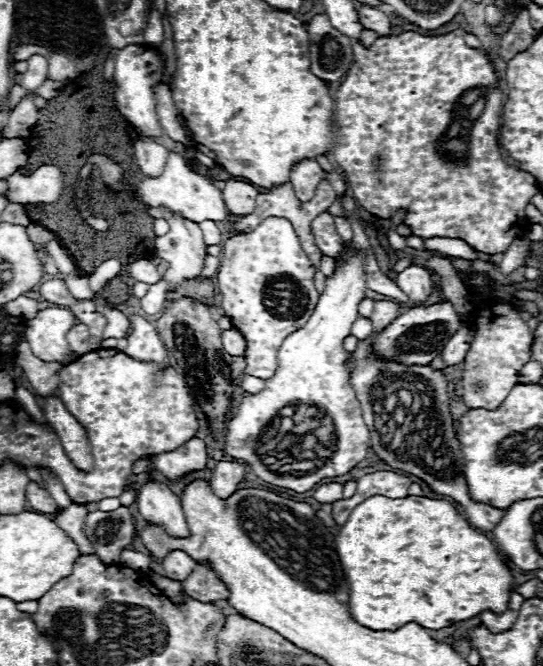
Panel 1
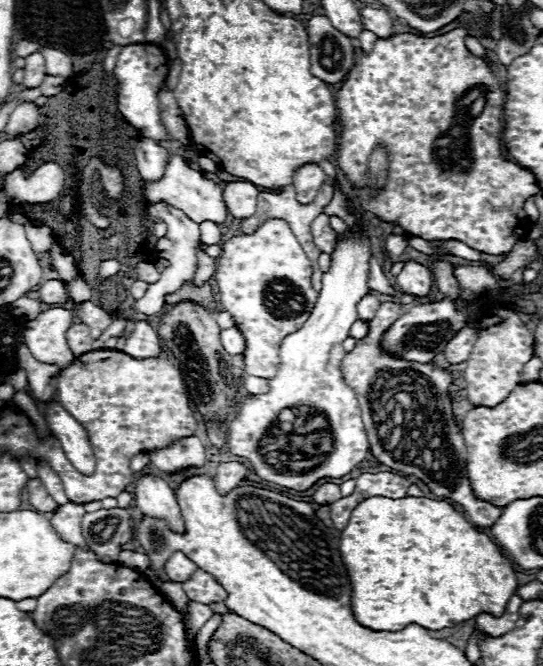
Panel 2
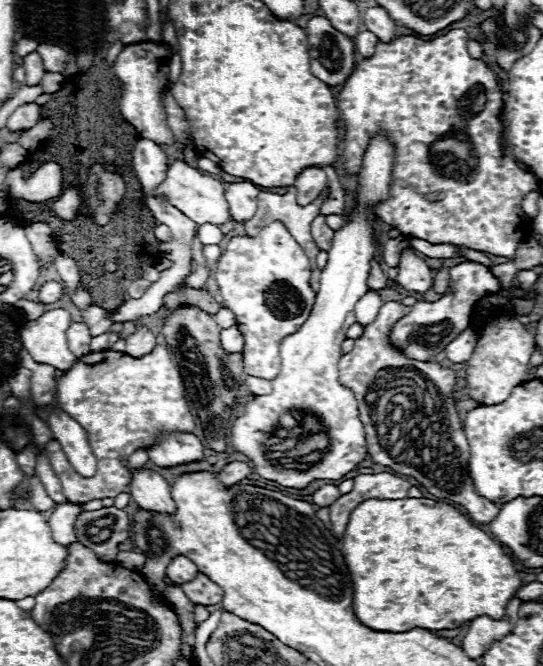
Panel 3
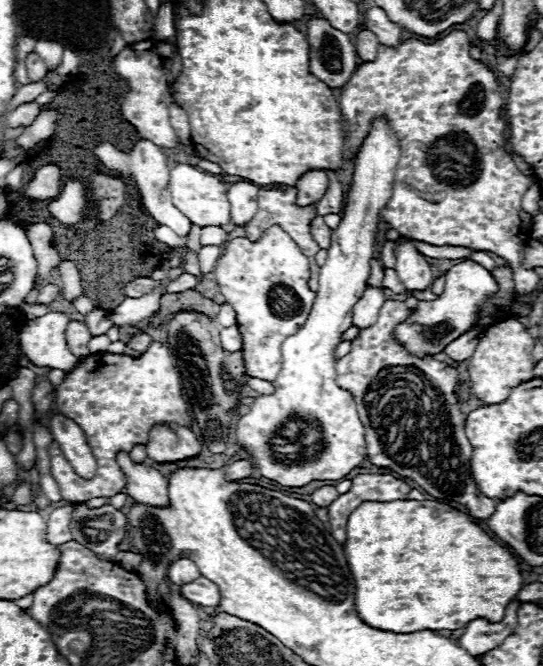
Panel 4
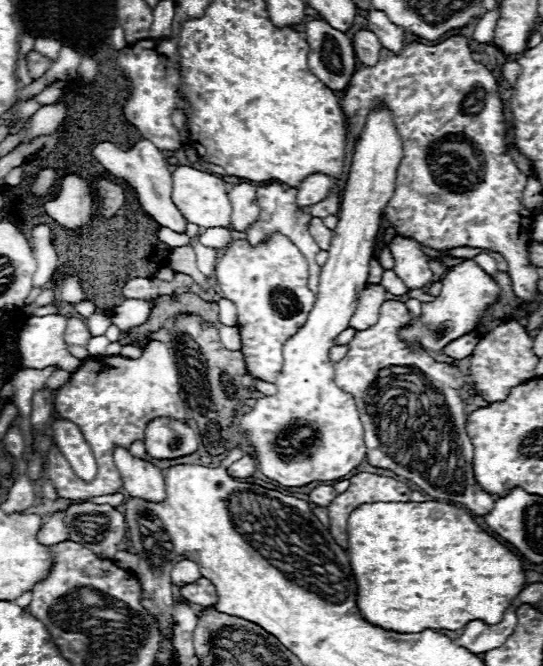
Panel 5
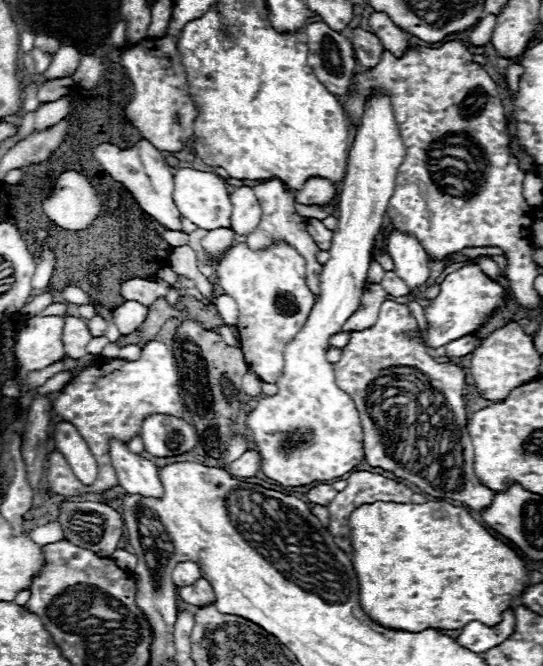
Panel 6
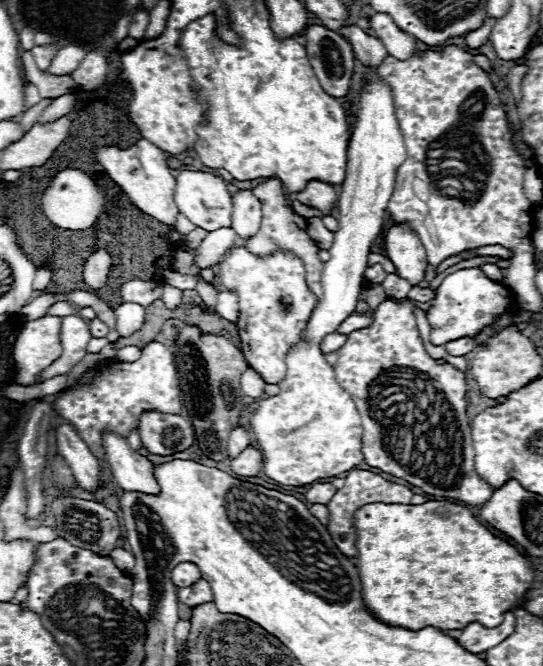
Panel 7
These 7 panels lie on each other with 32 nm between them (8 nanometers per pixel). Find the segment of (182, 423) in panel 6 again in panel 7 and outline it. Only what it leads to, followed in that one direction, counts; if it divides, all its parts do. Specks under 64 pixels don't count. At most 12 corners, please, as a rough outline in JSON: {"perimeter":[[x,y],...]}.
{"perimeter":[[146,412],[138,434],[150,454],[168,456],[196,444],[182,416]]}

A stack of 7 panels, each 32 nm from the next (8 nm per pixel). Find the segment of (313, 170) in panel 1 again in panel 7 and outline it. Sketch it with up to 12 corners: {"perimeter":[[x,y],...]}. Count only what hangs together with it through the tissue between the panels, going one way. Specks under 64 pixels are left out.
{"perimeter":[[312,180],[294,196],[306,206],[330,212],[338,192],[332,184]]}

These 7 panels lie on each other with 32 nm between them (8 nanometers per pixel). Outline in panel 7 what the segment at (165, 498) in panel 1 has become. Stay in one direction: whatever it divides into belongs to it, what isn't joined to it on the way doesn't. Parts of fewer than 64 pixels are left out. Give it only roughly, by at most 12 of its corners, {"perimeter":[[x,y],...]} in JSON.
{"perimeter":[[104,434],[116,484],[126,492],[160,494],[154,464],[126,438]]}

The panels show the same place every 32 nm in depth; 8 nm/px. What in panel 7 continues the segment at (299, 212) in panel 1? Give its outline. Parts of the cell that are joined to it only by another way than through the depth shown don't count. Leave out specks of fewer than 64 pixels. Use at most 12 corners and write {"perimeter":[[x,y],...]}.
{"perimeter":[[280,180],[256,186],[262,224],[246,240],[260,256],[278,248],[304,260],[308,288],[322,296],[324,262]]}

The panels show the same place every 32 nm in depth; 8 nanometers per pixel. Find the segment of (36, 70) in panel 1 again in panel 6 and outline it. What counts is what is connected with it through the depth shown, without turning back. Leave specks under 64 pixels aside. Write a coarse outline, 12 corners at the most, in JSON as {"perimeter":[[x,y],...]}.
{"perimeter":[[38,48],[30,50],[36,70],[42,72],[50,64],[50,56]]}

